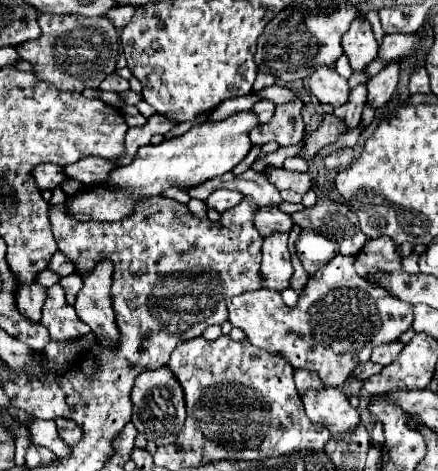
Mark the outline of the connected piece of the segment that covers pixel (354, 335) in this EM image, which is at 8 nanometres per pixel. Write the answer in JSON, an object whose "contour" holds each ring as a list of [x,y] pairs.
{"contour":[[[338,254],[322,266],[310,276],[294,308],[286,306],[274,290],[244,292],[228,298],[228,320],[246,332],[252,346],[284,356],[294,368],[314,370],[324,386],[338,388],[358,364],[370,360],[374,346],[398,340],[412,326],[412,306],[360,278],[352,264],[352,256]]]}

